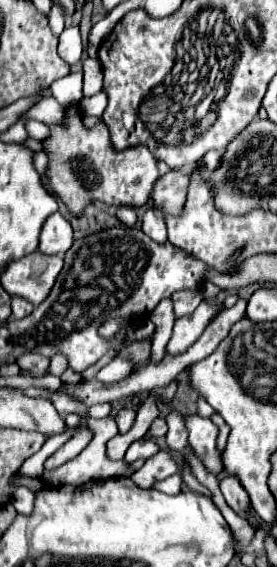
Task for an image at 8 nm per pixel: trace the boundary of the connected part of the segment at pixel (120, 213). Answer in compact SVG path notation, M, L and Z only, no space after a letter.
M120 207L120 209L116 211L116 217L118 217L126 227L136 225L136 211L134 211L132 207Z

